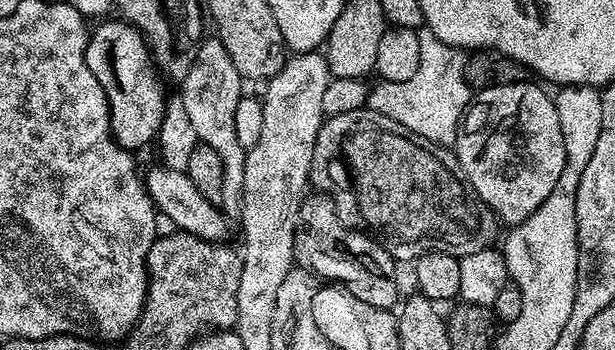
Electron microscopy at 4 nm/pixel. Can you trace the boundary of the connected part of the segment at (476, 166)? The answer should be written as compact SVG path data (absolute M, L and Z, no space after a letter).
M525 79L479 90L469 100L464 116L460 118L460 134L456 136L454 146L471 192L481 197L508 227L522 223L542 207L542 201L550 191L554 191L554 183L558 183L558 175L562 175L566 163L566 147L562 147L562 126L558 124L556 102L530 81Z

